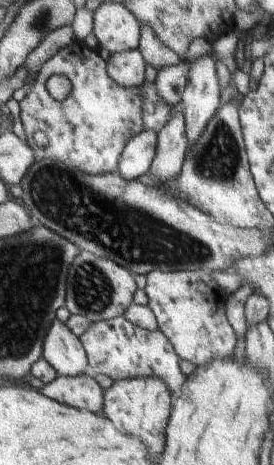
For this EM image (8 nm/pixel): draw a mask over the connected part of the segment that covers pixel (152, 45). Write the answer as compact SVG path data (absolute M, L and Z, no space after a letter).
M146 23L142 24L142 40L139 50L146 58L146 62L159 72L165 66L177 65L183 61L162 42L161 38L151 29L151 26Z

